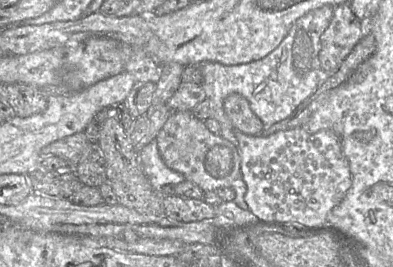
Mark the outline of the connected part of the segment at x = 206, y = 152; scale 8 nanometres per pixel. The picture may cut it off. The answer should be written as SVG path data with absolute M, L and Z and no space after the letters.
M174 111L168 116L164 126L157 134L155 141L165 165L184 175L185 179L199 186L204 192L231 187L235 180L242 177L241 157L239 149L232 142L221 135L213 134L208 130L205 122L196 118L192 111Z

